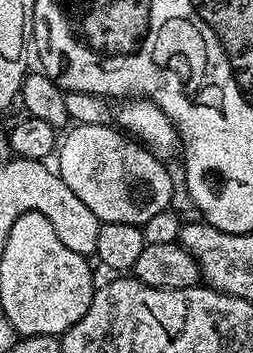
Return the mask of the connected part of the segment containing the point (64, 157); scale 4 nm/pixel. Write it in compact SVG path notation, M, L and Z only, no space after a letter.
M78 123L68 133L60 143L58 174L101 223L143 225L154 213L173 206L172 175L164 168L165 160L152 154L143 143L112 125Z

